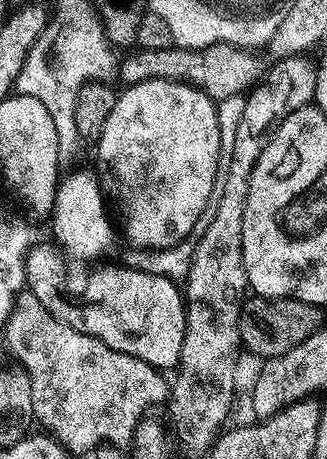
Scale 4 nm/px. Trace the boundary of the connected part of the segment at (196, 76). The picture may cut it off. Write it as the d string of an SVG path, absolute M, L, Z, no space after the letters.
M224 44L210 46L204 50L186 50L182 47L172 49L135 49L136 52L119 61L118 78L126 86L134 86L148 79L172 79L186 81L205 91L210 98L219 102L228 96L247 91L260 76L254 56L241 47Z

